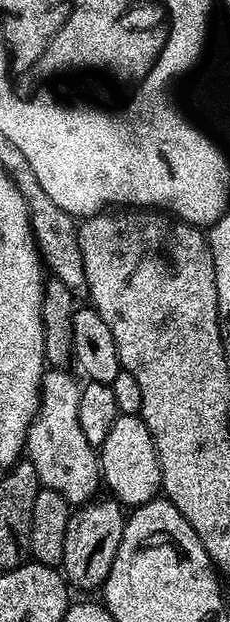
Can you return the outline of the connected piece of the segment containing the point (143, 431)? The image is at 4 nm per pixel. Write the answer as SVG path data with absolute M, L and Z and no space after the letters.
M122 415L110 425L106 441L98 449L100 477L109 487L111 498L128 509L135 509L161 494L160 462L150 429L139 415Z

